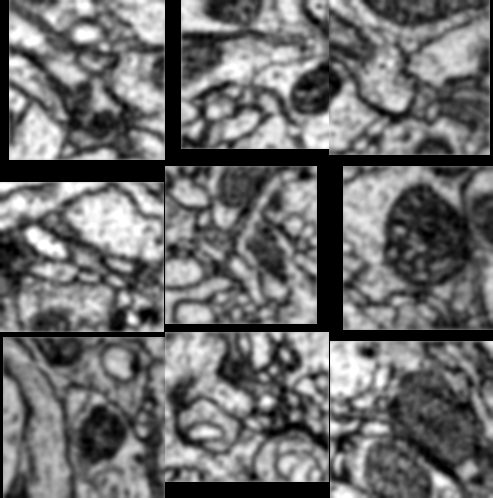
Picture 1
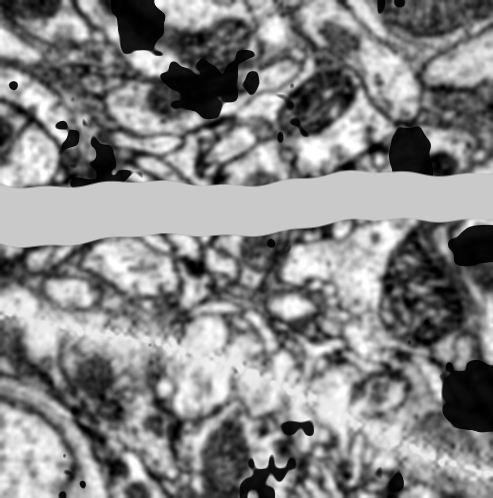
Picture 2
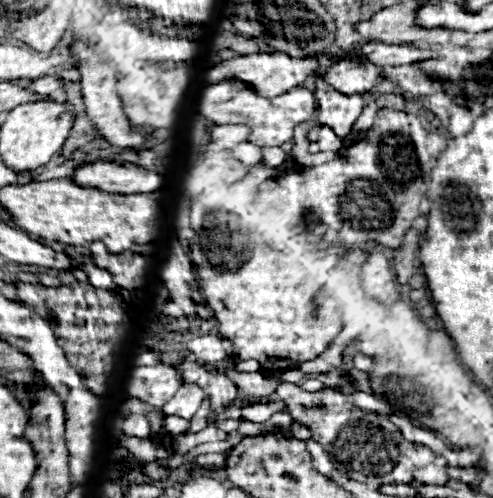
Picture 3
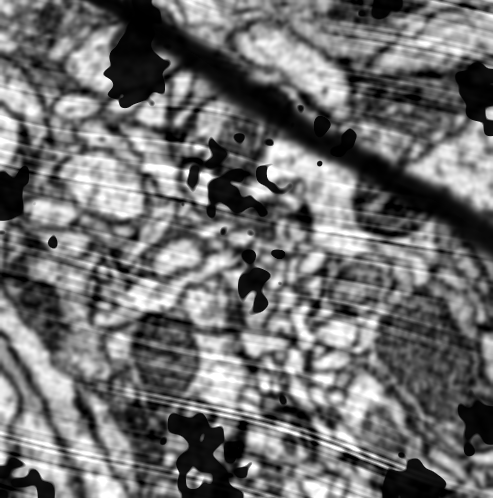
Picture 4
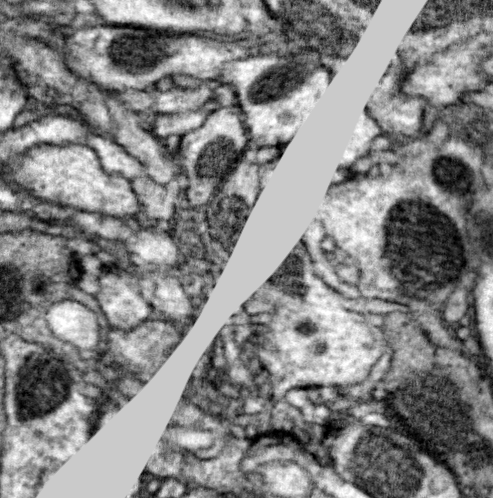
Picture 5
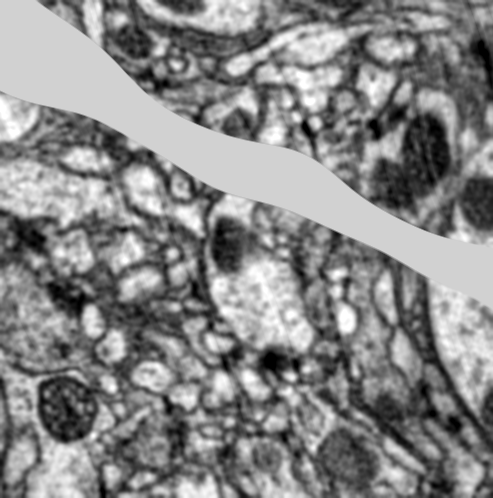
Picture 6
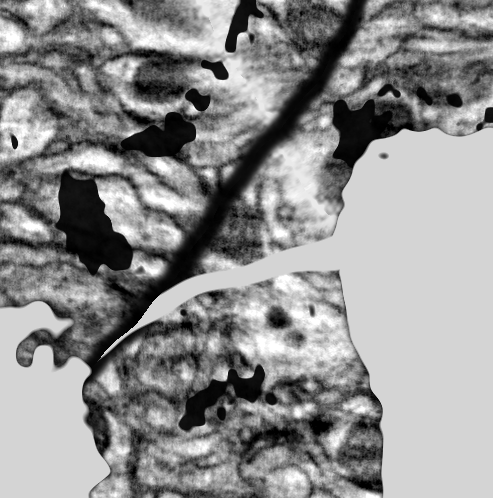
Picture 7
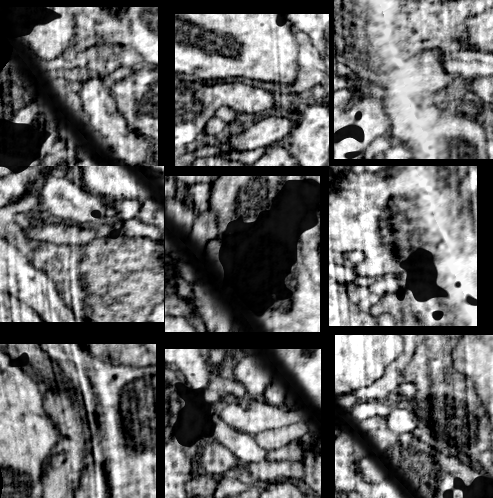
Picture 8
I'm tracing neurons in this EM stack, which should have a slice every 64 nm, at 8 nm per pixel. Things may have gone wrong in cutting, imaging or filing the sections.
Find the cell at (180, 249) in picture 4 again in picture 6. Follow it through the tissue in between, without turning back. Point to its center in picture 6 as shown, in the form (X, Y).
(129, 248)

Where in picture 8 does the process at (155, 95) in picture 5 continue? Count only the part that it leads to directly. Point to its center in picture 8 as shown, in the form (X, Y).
(267, 132)

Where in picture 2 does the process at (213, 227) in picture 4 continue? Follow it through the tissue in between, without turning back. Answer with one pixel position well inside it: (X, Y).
(216, 307)

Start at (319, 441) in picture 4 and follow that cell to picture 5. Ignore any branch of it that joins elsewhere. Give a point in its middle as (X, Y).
(344, 492)

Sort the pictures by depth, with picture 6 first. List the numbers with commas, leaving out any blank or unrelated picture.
6, 3, 8, 7, 5, 1, 2, 4

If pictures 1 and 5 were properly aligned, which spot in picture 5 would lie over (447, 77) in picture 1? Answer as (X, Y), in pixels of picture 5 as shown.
(455, 91)

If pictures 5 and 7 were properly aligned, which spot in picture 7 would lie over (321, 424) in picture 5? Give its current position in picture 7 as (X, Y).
(311, 420)

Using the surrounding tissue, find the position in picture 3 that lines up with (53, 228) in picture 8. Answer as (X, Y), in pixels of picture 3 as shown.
(24, 272)

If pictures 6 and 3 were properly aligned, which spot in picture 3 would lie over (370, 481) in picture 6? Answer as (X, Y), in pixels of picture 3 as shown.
(392, 469)

